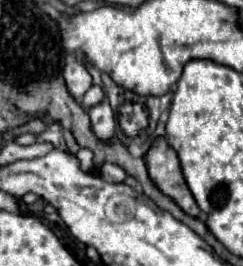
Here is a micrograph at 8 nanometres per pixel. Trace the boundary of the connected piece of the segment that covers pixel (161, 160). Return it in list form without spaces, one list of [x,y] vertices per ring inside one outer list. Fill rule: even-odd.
[[[156,137],[150,145],[146,153],[146,165],[150,179],[164,195],[168,195],[184,213],[192,217],[200,215],[200,209],[182,177],[178,155],[164,137]]]

